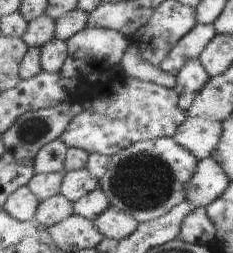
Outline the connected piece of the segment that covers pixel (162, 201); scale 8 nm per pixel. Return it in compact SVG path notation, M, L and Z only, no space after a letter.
M174 137L142 141L111 157L109 171L99 188L109 195L117 211L131 213L140 223L147 223L171 213L187 200L189 183L199 165L200 159Z

